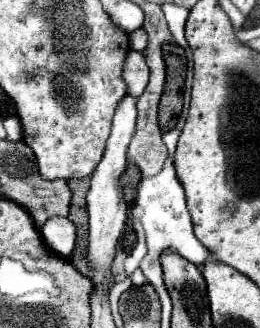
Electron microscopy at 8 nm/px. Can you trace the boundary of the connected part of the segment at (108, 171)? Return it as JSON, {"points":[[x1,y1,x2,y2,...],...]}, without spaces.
{"points":[[126,95,120,105,116,107,114,113,114,123,112,123,112,133,108,137,106,143,106,151,102,155,102,161,98,163,98,167,94,169,92,177,90,177,90,191,86,195,86,203,88,203,88,215,90,215,90,237,88,237,88,263,90,267,96,271,94,281,96,283,110,283,110,265,114,259,114,253,118,249,118,241,126,223,126,201,122,195,122,187,120,187,120,175,126,169,126,151,134,133,134,125,136,125,136,99]]}

